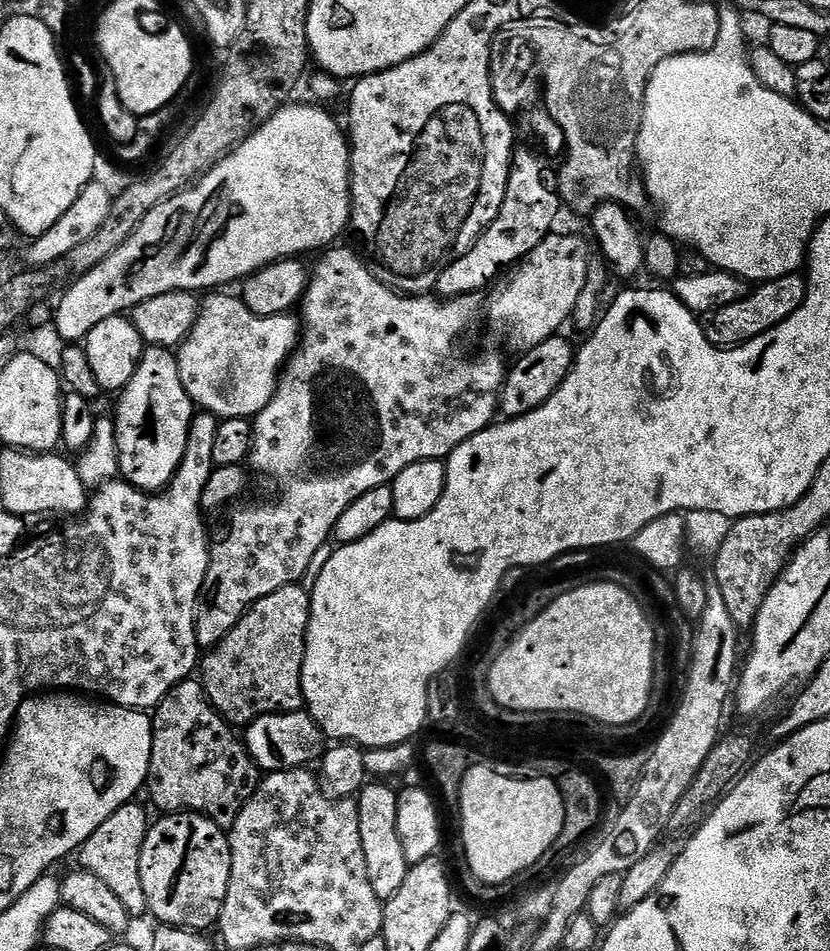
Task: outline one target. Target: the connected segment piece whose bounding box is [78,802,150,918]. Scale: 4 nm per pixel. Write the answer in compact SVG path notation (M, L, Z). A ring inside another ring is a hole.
M137 802L123 804L90 838L84 843L83 848L79 849L79 867L90 874L98 874L110 890L114 890L114 895L126 906L126 910L133 918L140 918L148 912L146 902L146 890L142 890L142 874L140 873L140 859L142 858L142 846L148 836L150 819L148 812Z

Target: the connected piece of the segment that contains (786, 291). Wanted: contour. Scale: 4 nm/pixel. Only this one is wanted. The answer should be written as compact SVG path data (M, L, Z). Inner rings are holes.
M800 274L763 281L738 302L730 302L718 310L703 313L702 323L706 338L718 348L738 348L766 334L766 330L774 330L774 326L786 322L786 318L790 318L794 310L802 307L807 293L808 281Z

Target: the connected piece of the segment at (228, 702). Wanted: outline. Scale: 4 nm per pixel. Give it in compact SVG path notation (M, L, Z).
M299 583L282 586L282 590L252 605L248 613L234 626L234 630L230 630L230 634L226 634L226 638L222 638L222 642L218 642L216 647L203 657L204 693L208 695L208 701L213 708L229 724L247 726L254 723L259 716L269 716L275 712L299 712L305 707L302 666L311 613L312 597Z

